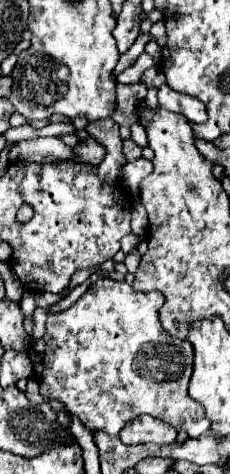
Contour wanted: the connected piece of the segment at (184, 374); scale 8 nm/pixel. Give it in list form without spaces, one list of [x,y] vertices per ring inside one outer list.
[[[98,279],[88,291],[68,309],[50,313],[46,319],[46,333],[32,343],[34,351],[28,351],[34,365],[34,377],[38,377],[40,393],[56,399],[64,405],[68,415],[80,419],[90,431],[106,429],[110,435],[118,435],[120,429],[138,415],[152,415],[170,423],[176,431],[198,437],[210,429],[210,421],[204,409],[188,397],[188,383],[192,375],[192,345],[168,335],[158,319],[158,309],[164,305],[164,295],[158,291],[140,293],[126,281]]]

